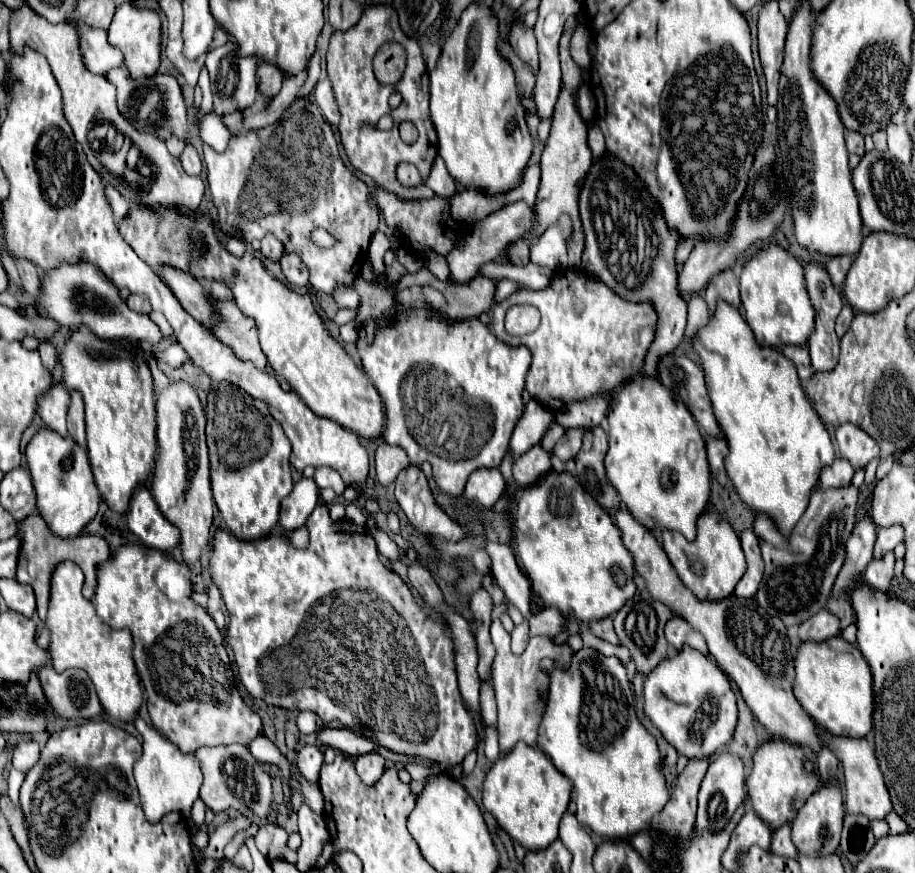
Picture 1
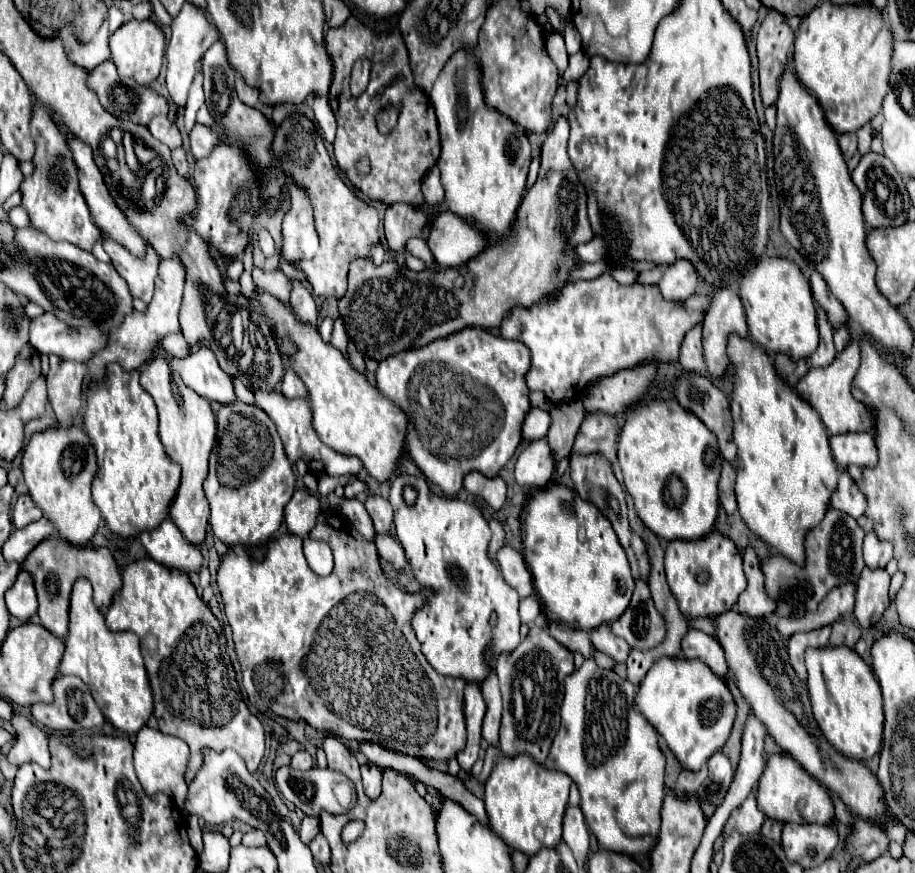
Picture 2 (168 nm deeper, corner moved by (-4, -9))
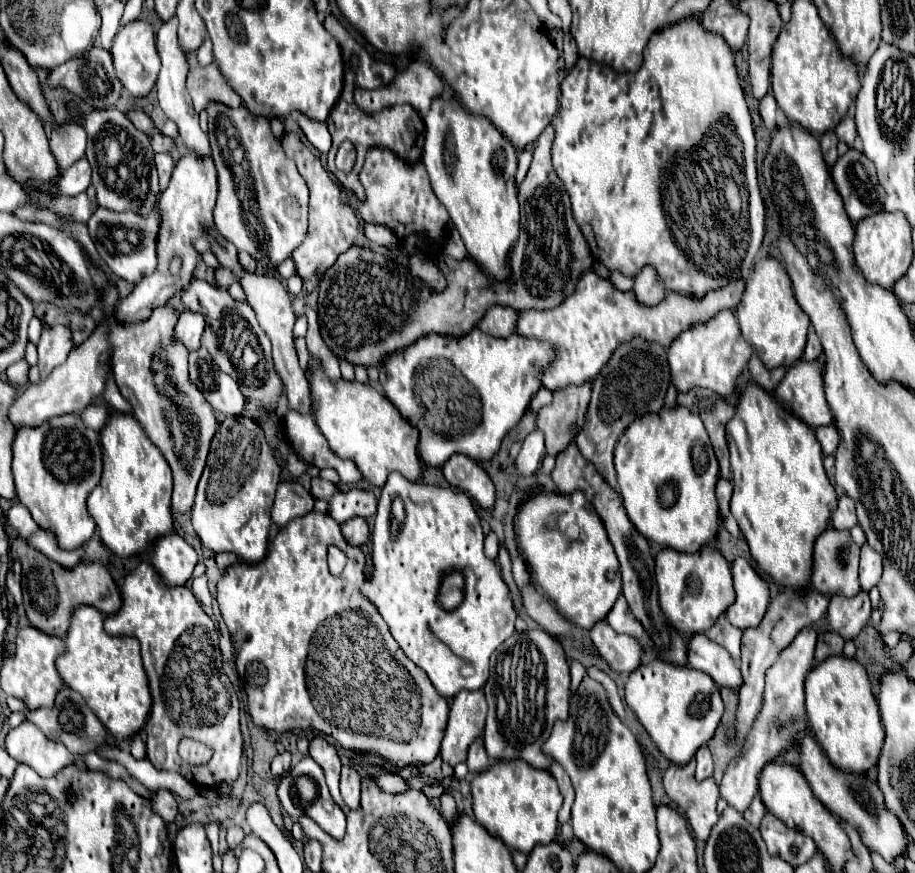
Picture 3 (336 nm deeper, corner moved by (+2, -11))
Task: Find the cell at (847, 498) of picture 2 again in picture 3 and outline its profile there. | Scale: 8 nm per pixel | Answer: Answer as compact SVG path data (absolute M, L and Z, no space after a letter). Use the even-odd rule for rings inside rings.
M842 496L838 500L838 508L832 514L832 526L838 530L850 530L858 524L856 520L856 510L854 510L854 500L848 496Z

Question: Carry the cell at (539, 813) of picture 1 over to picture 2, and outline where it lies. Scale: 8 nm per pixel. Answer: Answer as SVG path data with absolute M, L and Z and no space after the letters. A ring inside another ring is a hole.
M502 756L486 782L484 796L492 830L506 842L508 848L520 850L526 856L538 854L542 848L558 846L562 840L562 818L568 806L570 786L572 778L562 772L546 770L532 756Z

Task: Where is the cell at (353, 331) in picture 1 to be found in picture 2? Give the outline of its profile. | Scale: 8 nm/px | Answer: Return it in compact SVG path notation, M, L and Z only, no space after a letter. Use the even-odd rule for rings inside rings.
M352 342L348 344L348 354L350 354L350 362L356 366L356 370L364 374L366 371L364 356L356 350L356 346L352 346Z

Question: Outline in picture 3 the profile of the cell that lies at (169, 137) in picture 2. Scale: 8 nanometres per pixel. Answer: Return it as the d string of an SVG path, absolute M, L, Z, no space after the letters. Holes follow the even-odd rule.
M130 110L130 112L128 112L128 118L130 118L130 122L132 122L138 130L142 130L142 132L146 132L146 134L152 130L152 120L150 120L150 116L144 114L142 110Z

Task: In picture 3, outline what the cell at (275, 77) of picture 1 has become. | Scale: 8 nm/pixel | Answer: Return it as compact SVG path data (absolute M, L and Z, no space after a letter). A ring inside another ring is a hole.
M212 62L208 68L196 66L188 74L188 90L194 100L194 110L202 112L210 102L220 102L230 108L240 108L242 98L226 84L224 76L220 76L216 64Z

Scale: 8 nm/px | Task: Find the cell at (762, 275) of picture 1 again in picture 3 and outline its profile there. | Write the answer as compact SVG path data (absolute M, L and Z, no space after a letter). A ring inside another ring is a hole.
M764 258L756 264L746 282L746 290L742 294L742 300L738 302L736 314L744 340L756 350L766 368L790 366L802 358L810 320L798 306L790 278L780 262L776 262L774 258Z

